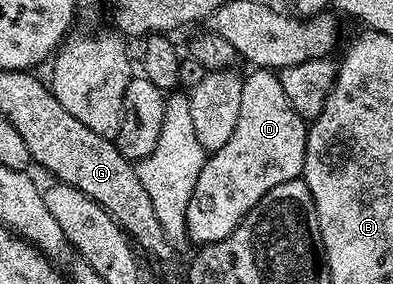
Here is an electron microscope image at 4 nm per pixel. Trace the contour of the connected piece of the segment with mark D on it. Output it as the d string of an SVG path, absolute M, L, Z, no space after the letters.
M254 68L249 72L250 75L242 78L243 92L236 128L233 129L228 142L207 157L204 168L196 180L192 200L188 200L186 233L189 241L198 242L199 247L227 238L240 224L243 216L272 188L276 188L276 184L284 184L293 178L302 178L306 155L307 119L302 118L296 112L296 108L292 108L292 104L288 104L288 96L284 96L284 88L275 71Z

